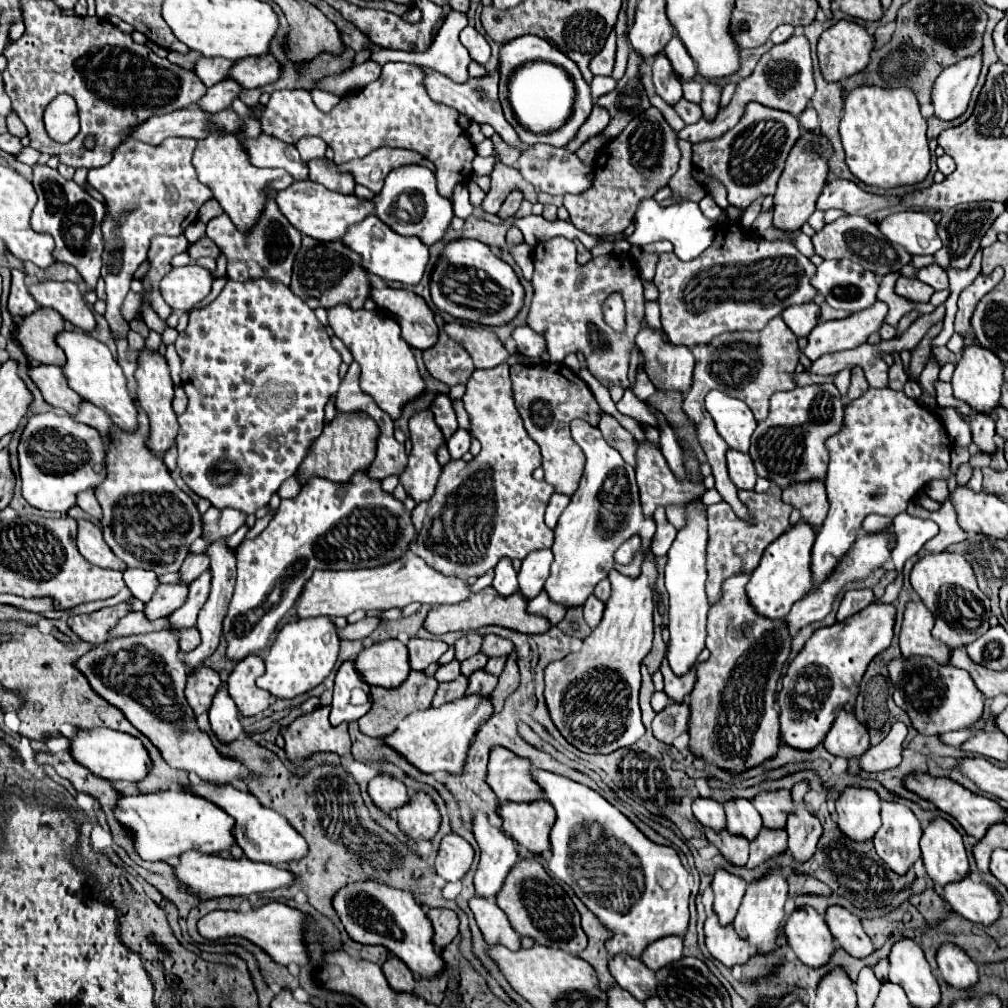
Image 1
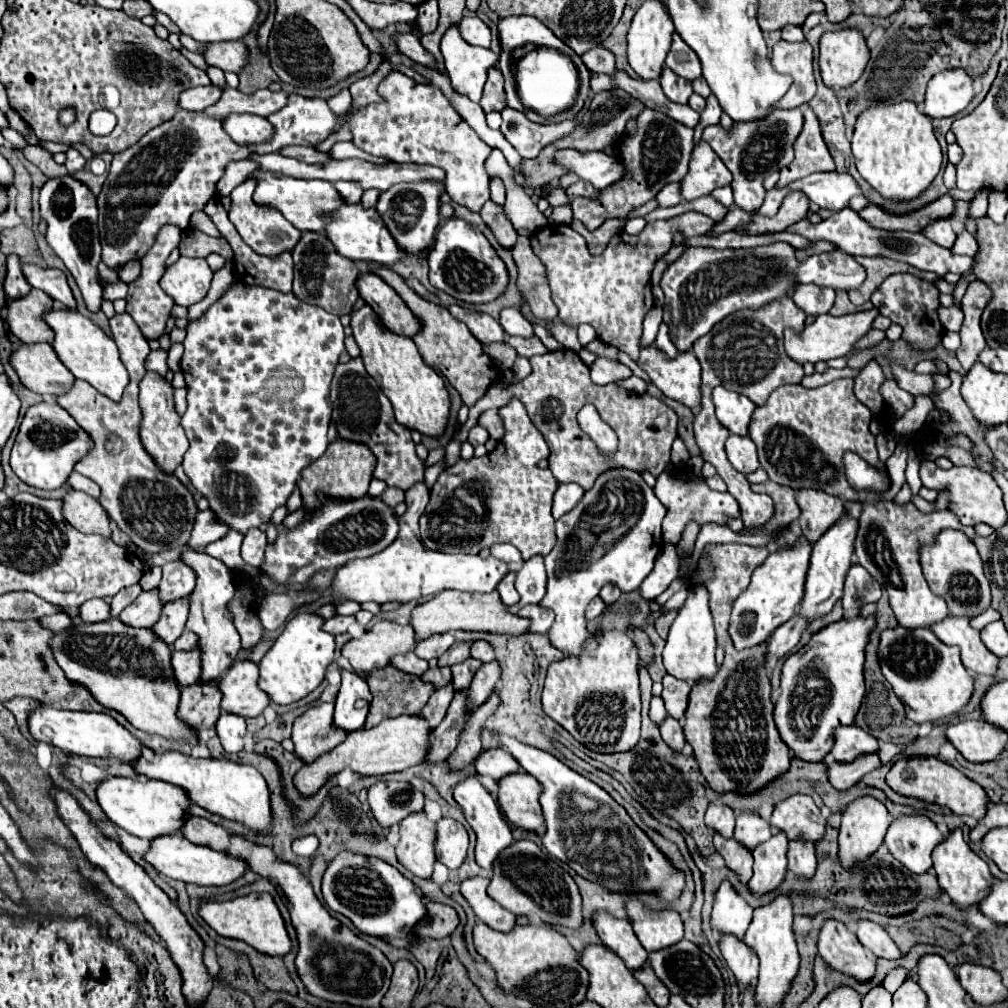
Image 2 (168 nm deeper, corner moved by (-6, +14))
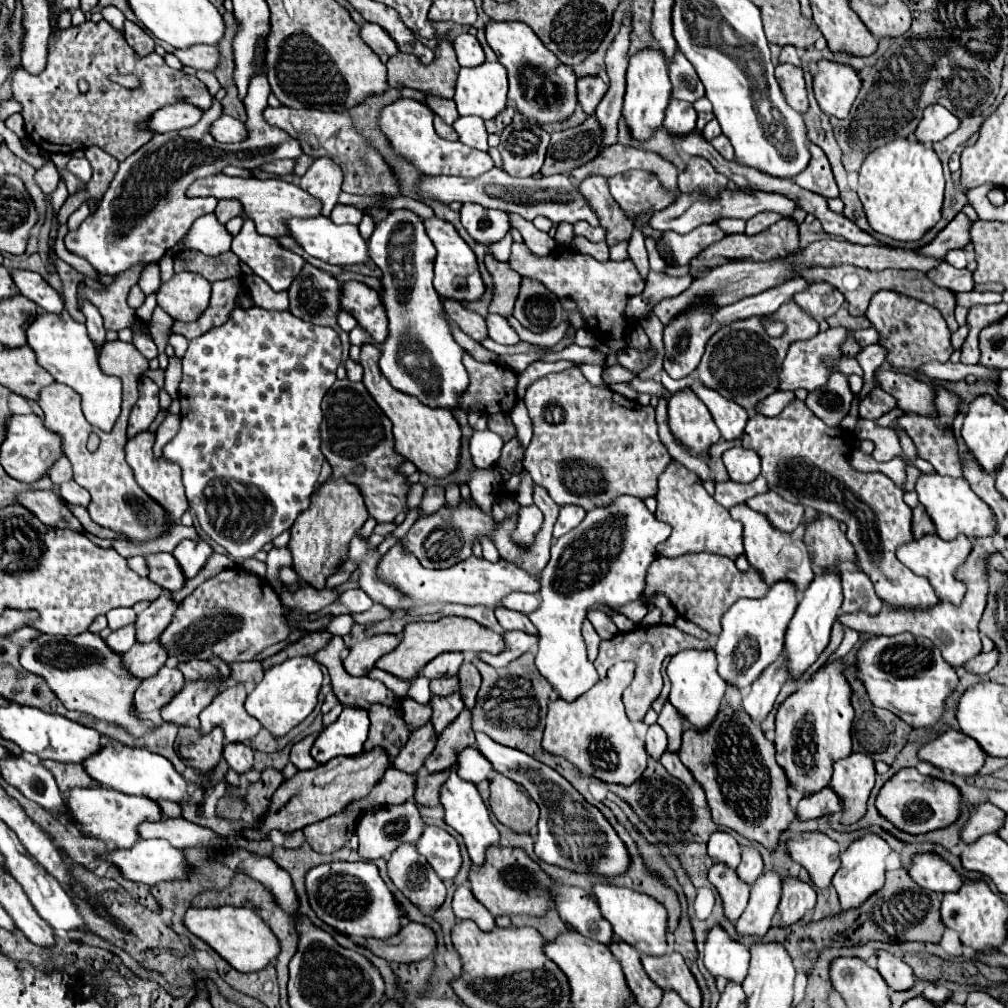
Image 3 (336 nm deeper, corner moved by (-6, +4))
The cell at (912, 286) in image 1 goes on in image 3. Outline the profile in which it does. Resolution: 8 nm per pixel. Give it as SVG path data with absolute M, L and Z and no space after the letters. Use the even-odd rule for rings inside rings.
M879 291L873 295L869 303L867 319L881 335L877 343L887 349L887 363L897 369L915 371L929 361L945 363L955 351L951 345L951 331L943 315L935 307L929 307L927 303L919 303L917 299L911 299L893 291Z

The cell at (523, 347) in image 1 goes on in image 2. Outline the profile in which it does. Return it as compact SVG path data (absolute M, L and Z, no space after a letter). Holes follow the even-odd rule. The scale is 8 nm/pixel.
M503 309L499 323L507 335L519 335L519 337L533 337L535 335L533 325L523 317L523 313L519 309Z

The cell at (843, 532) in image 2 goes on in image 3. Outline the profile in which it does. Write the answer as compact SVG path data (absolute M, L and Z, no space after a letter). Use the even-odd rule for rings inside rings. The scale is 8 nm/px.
M833 569L817 571L811 585L805 589L803 599L799 601L797 611L787 627L787 633L785 633L783 653L787 659L787 673L793 679L801 679L805 675L805 671L817 661L817 657L827 647L829 635L831 635L831 625L835 623L835 617L839 615L841 603L843 603L843 593L841 593L839 575Z

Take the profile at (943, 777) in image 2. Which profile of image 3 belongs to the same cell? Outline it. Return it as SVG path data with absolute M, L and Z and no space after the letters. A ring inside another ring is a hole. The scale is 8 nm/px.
M901 769L881 787L875 807L879 815L891 821L897 829L909 835L921 835L921 833L929 833L929 831L947 827L953 821L957 821L959 803L961 803L961 795L955 785L925 777L917 773L917 769Z

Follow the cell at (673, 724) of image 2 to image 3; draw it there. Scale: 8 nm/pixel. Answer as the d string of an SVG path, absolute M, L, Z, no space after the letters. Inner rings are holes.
M665 751L665 753L663 753L663 757L661 757L661 765L667 769L667 773L669 773L671 777L675 777L675 779L679 779L679 781L683 781L689 789L693 787L693 775L689 775L689 769L681 763L679 755Z

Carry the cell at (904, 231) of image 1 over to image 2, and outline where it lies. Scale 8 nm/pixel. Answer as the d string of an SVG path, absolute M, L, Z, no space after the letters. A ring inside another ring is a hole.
M941 219L941 221L931 221L929 225L925 225L925 229L921 231L921 235L925 235L927 239L935 241L941 247L951 247L955 243L955 231L951 229L949 219Z

